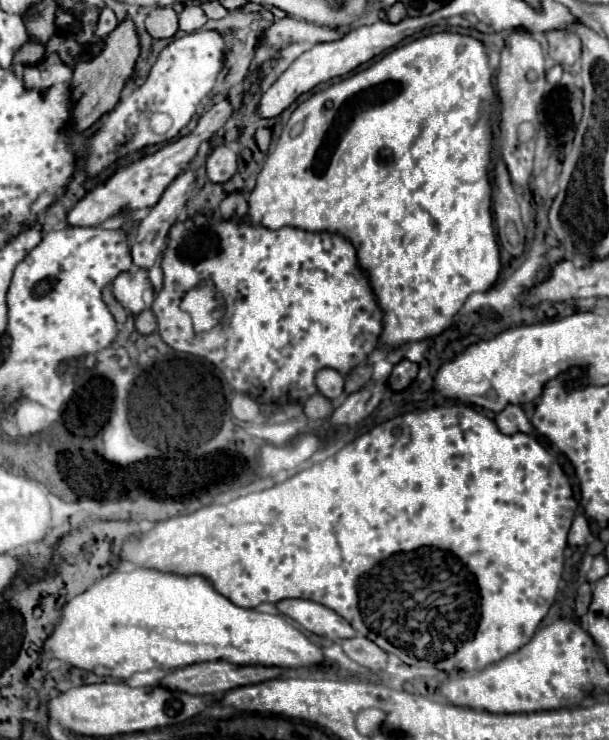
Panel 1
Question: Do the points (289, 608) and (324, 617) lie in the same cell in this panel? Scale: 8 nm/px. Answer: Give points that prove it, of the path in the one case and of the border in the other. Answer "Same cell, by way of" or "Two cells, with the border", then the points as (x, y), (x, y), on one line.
Same cell, by way of (325, 615)

